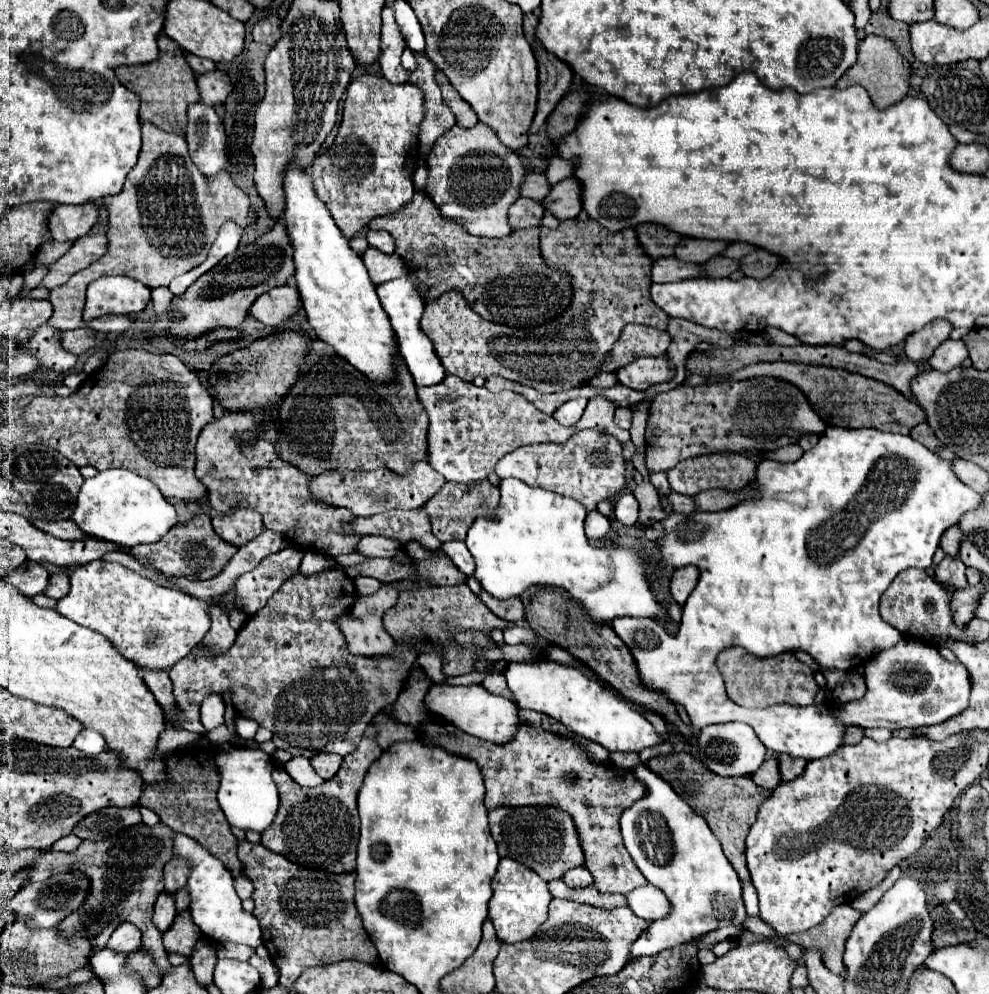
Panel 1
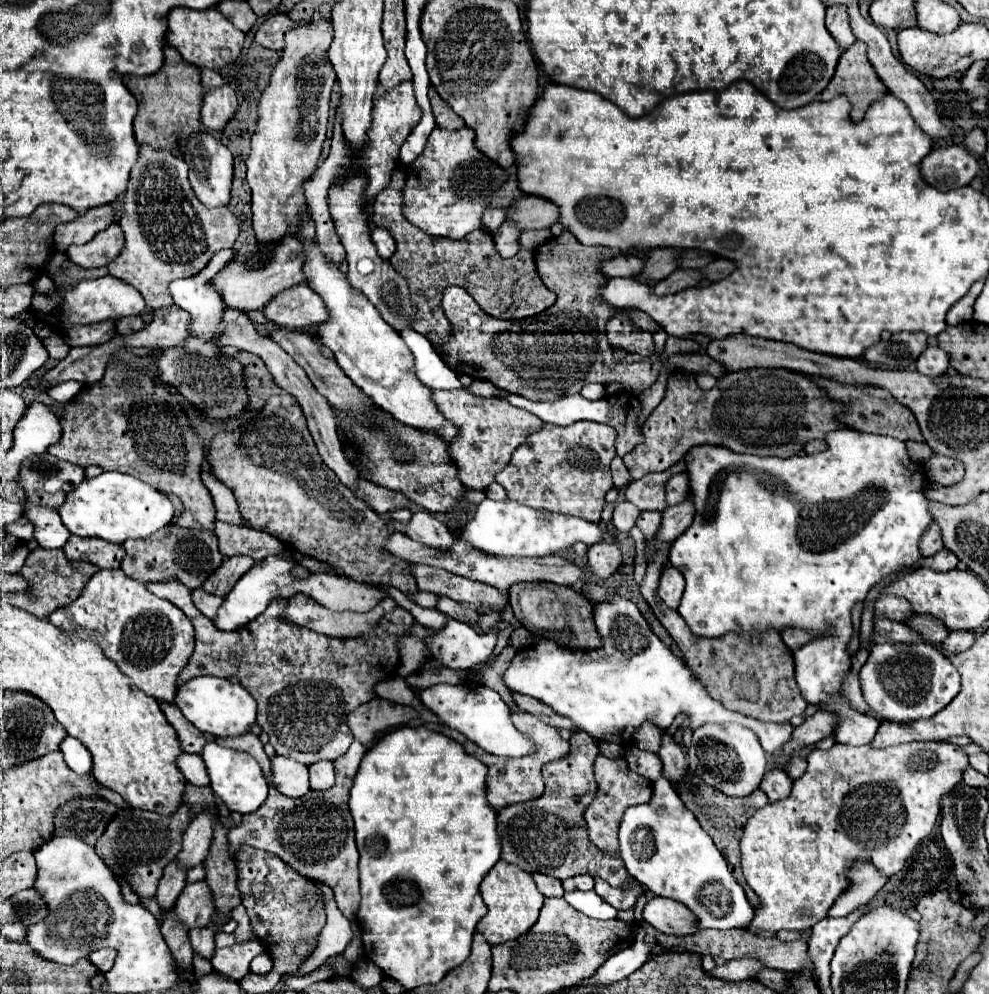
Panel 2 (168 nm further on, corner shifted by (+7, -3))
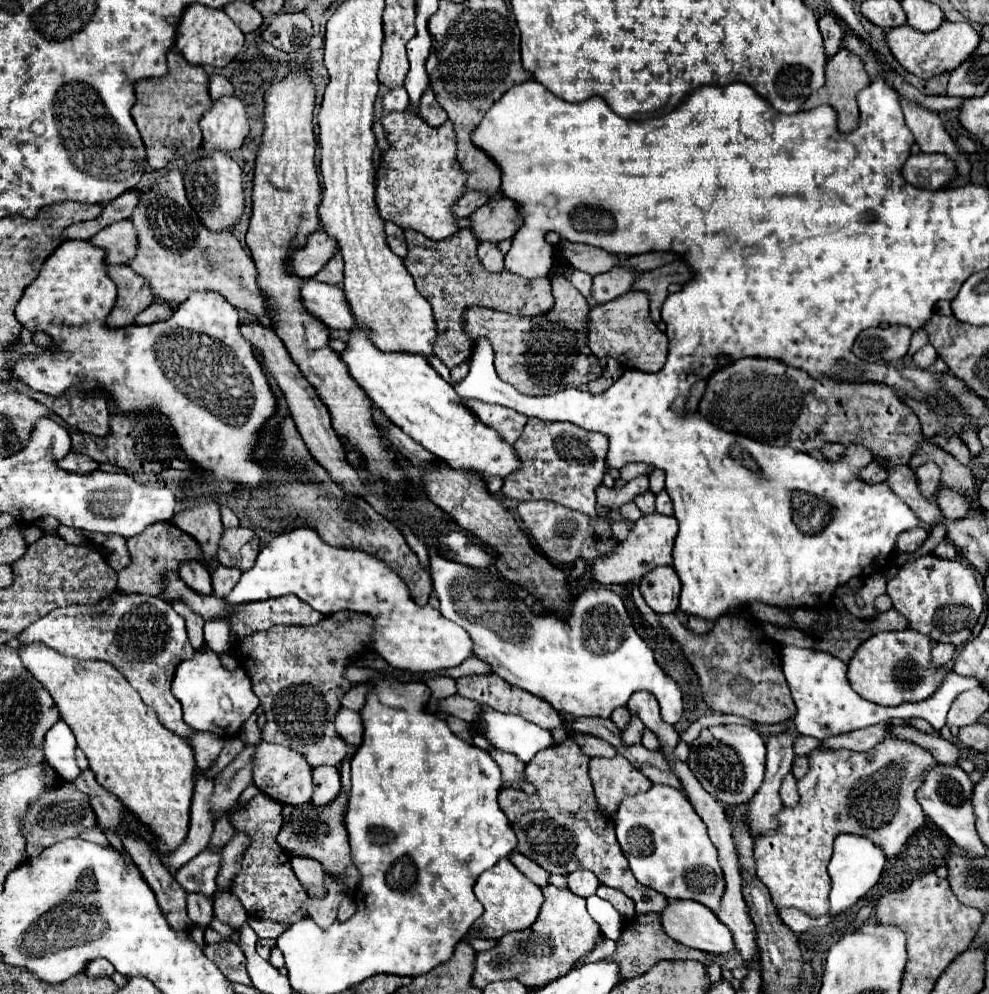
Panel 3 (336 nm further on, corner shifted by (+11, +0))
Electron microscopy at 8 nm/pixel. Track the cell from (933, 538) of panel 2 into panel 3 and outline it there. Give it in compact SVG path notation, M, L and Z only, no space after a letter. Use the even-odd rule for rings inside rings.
M909 529L909 531L905 531L905 533L901 533L899 535L899 539L897 539L897 553L913 553L913 551L917 551L921 545L923 545L923 541L927 539L927 531L925 529Z

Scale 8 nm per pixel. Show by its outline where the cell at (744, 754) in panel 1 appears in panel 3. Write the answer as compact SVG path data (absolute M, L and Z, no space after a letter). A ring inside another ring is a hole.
M715 725L699 733L689 747L687 765L699 779L703 789L711 793L723 805L747 803L761 787L765 773L765 741L763 737L745 725Z

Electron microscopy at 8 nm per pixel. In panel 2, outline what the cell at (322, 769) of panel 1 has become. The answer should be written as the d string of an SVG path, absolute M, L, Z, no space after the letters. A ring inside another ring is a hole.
M323 760L309 766L309 778L311 778L311 790L329 790L335 784L333 762Z

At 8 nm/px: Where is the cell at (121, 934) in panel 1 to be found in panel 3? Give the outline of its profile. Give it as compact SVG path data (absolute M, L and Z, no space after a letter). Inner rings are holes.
M99 957L99 959L93 959L93 961L87 965L85 973L89 973L91 977L99 977L99 975L107 975L107 977L111 977L111 975L115 973L115 969L113 969L113 965L111 965L107 959Z

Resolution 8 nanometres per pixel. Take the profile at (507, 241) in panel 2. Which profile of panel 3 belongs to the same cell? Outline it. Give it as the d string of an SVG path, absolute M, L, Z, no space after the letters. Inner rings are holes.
M481 243L477 255L489 271L501 271L503 269L503 253L499 251L497 243Z

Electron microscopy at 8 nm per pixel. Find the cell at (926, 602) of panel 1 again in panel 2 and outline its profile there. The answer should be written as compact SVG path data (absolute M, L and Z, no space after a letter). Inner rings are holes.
M883 594L877 602L875 602L875 614L877 616L885 616L891 618L895 622L905 622L907 618L911 618L911 604L905 598L899 596L891 596L891 594Z

